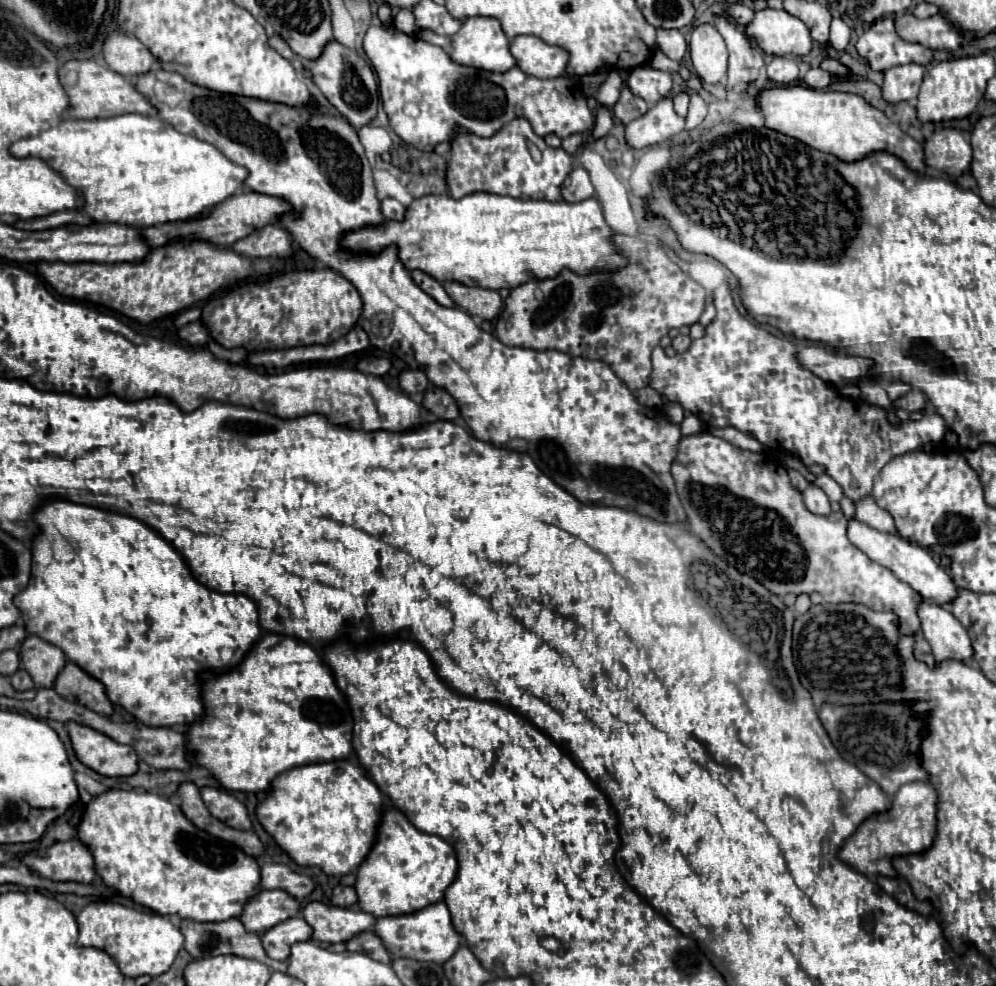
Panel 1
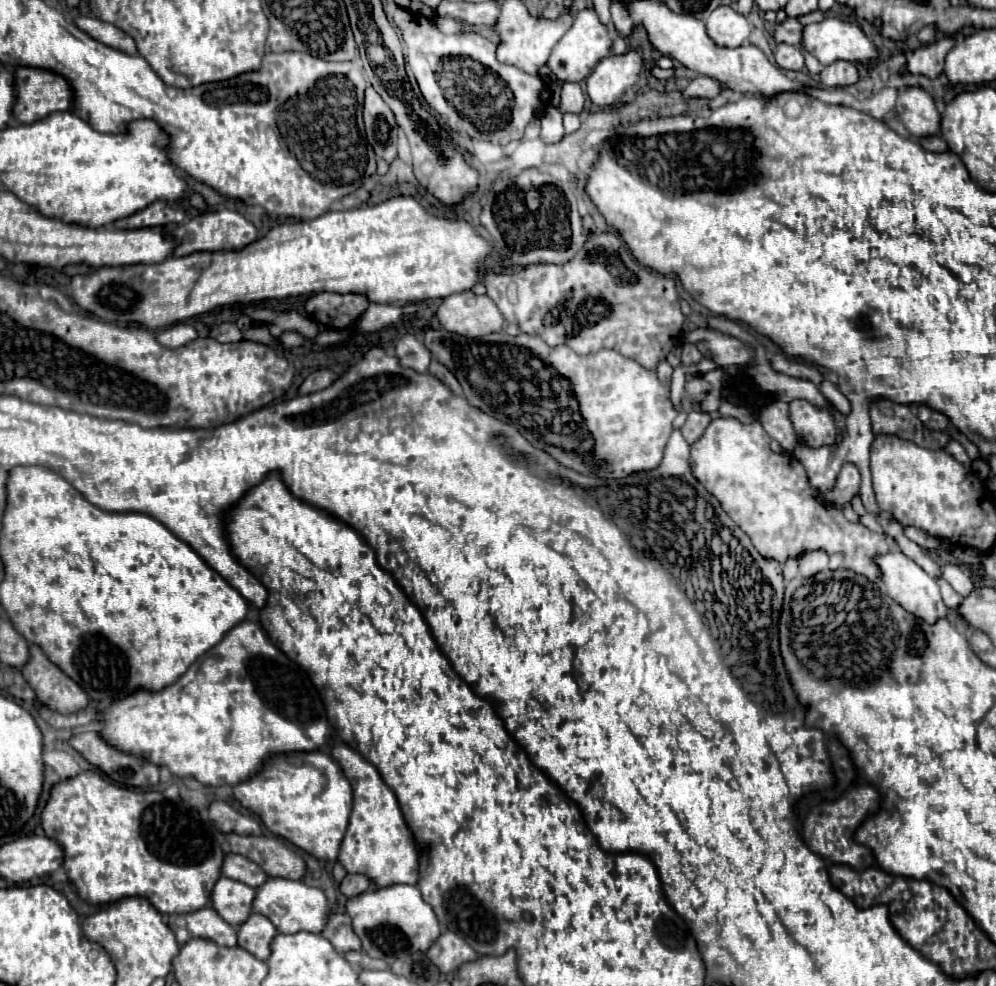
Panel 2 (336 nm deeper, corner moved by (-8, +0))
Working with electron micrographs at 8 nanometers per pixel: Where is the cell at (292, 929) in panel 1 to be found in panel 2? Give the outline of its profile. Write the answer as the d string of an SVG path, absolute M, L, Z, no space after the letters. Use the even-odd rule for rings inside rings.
M252 912L236 930L240 948L258 960L266 960L270 956L270 940L278 934L278 930L270 924L270 920L266 920L266 916Z

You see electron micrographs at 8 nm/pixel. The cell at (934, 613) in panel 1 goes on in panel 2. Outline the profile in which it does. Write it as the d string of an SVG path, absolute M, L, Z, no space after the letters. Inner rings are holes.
M892 550L888 554L874 556L874 562L880 568L880 582L884 584L884 590L888 592L888 596L892 600L896 600L898 604L902 604L902 608L906 608L908 612L912 612L914 616L918 616L922 620L930 620L930 624L934 620L938 620L938 618L948 616L948 608L942 602L940 588L938 588L936 580L932 580L914 560L910 560L908 556L904 556L898 550Z

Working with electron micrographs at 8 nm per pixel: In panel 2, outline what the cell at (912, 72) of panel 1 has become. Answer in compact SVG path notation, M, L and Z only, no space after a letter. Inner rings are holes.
M942 36L930 44L924 44L922 48L918 48L916 52L912 52L908 56L908 64L906 70L912 74L922 74L928 78L936 78L938 74L942 74L944 68L944 58L950 52L950 48L954 46L954 38L952 36Z

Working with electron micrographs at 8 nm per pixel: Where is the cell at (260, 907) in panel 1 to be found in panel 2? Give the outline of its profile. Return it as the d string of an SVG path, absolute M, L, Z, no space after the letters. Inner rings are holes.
M220 876L210 894L212 908L232 926L242 924L252 912L254 888Z

